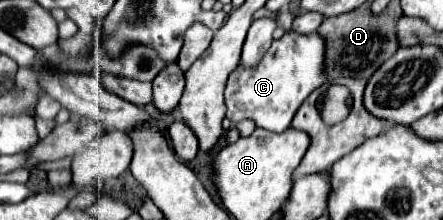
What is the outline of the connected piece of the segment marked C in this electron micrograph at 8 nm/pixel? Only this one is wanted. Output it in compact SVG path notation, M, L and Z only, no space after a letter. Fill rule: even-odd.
M288 31L280 39L272 41L272 47L266 51L256 67L236 67L232 71L224 91L228 107L226 117L234 125L240 119L254 119L258 127L280 133L290 127L298 107L324 81L324 39L320 39L320 35L316 33L300 35Z

